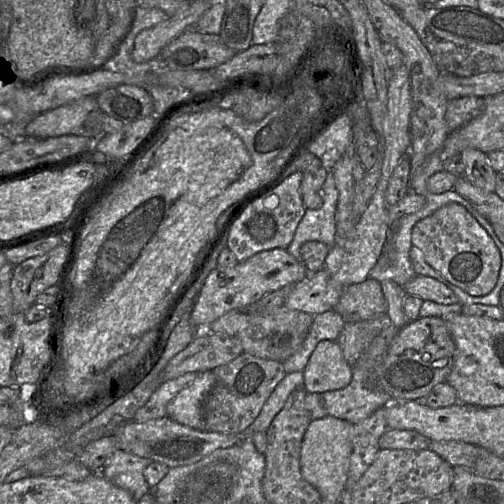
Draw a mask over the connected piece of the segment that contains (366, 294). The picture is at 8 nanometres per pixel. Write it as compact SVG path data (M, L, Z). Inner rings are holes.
M374 278L346 286L333 308L345 322L367 321L387 315L381 284Z

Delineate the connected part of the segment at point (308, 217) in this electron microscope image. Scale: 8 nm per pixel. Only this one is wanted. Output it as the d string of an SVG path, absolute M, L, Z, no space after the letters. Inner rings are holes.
M331 171L321 188L323 205L319 209L306 209L287 251L302 263L300 249L309 241L319 241L329 248L336 244L336 221L339 192Z

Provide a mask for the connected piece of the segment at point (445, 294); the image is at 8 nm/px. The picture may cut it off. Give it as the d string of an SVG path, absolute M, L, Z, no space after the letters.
M415 275L403 289L407 295L417 296L423 301L433 301L439 304L458 303L455 293L440 281L424 275Z

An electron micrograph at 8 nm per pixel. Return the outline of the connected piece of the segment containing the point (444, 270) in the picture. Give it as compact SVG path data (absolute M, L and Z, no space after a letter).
M447 204L415 224L412 245L424 255L425 261L445 279L472 296L484 296L495 287L501 269L501 254L494 241L477 220L461 205Z

